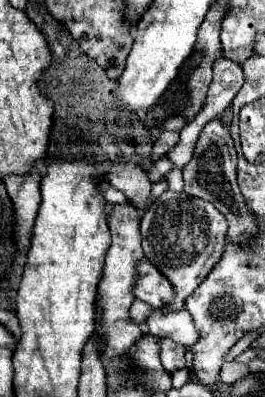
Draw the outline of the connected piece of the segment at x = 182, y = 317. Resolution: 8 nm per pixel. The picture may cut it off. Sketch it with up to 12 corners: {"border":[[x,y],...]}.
{"border":[[154,309],[146,319],[156,337],[170,337],[180,345],[198,339],[186,309]]}

